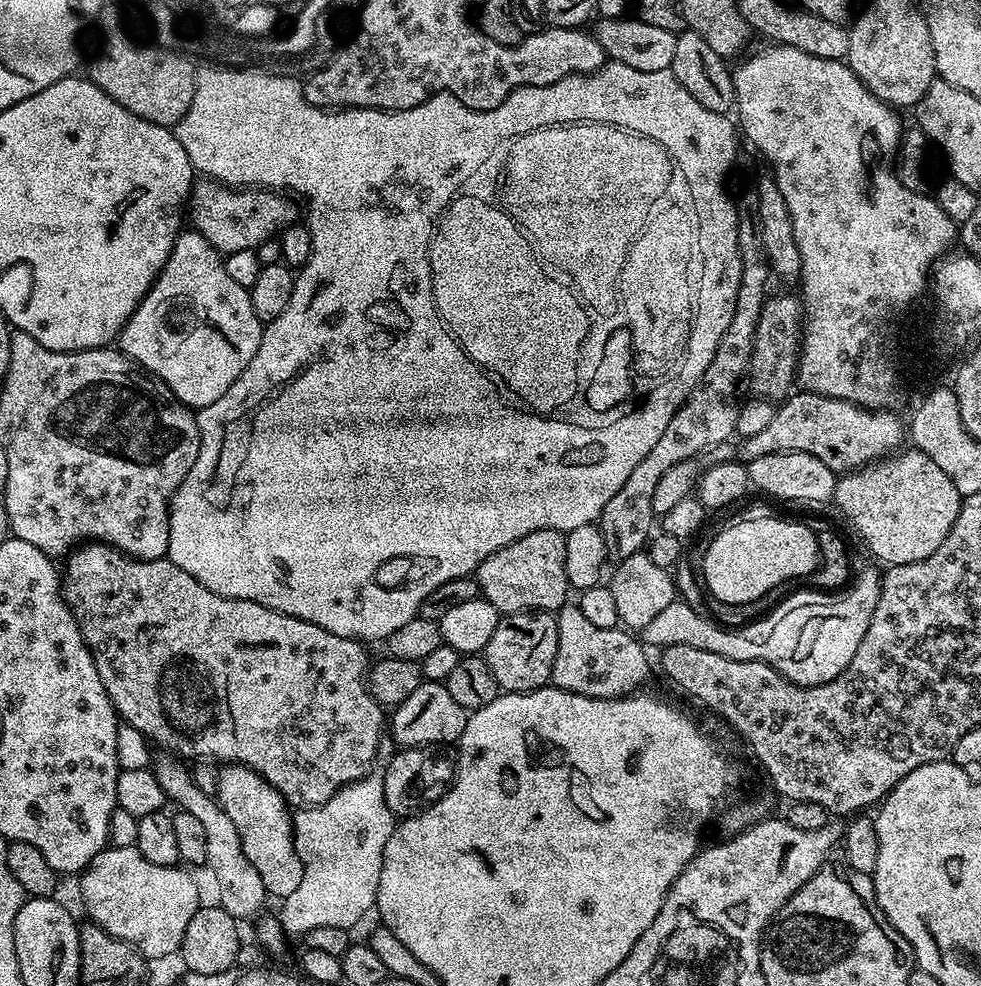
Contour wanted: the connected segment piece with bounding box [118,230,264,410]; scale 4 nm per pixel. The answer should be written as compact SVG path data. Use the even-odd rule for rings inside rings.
M195 230L181 231L170 250L170 258L162 266L152 289L140 300L140 305L130 314L126 326L118 337L119 351L135 362L145 372L163 382L180 403L199 410L218 402L230 386L250 366L258 354L258 342L264 333L264 324L254 314L249 289L238 286L224 269L224 256L217 252L202 234Z

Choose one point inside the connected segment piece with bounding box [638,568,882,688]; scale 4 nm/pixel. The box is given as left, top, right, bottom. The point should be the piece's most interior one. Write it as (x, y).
(809, 638)

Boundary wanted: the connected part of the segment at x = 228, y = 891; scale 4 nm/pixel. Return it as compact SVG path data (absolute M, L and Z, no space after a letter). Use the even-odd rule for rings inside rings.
M160 754L155 757L154 771L158 782L162 786L165 797L172 800L183 811L194 814L202 826L206 826L206 858L208 859L207 871L212 871L216 884L220 887L219 907L224 908L229 914L236 917L237 921L244 922L247 916L259 917L265 911L264 900L266 893L262 886L262 878L258 870L250 866L250 858L242 850L242 842L238 838L238 830L234 830L234 822L226 818L226 814L220 808L219 803L211 795L208 796L192 781L188 768L183 759L172 754Z

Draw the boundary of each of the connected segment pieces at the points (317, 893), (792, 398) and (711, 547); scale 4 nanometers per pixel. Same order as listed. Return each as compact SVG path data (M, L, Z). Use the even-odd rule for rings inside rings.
M369 774L360 780L339 788L324 804L313 808L301 808L293 815L292 834L296 842L298 858L305 864L302 882L294 894L283 897L284 904L278 911L280 925L289 937L302 938L310 930L322 926L338 926L349 930L376 906L378 882L382 878L384 847L394 827L394 814L386 806L384 777Z
M796 390L777 407L774 419L761 432L743 437L743 459L749 461L762 458L762 454L801 452L814 454L814 458L826 462L832 472L843 474L901 451L903 440L906 440L905 421L900 421L892 410L863 408L853 400Z
M756 516L753 520L740 520L729 528L724 528L704 548L702 571L704 581L721 605L752 604L763 598L767 592L775 590L787 580L811 577L812 571L820 564L820 542L817 533L811 532L796 520L779 520L776 516Z

